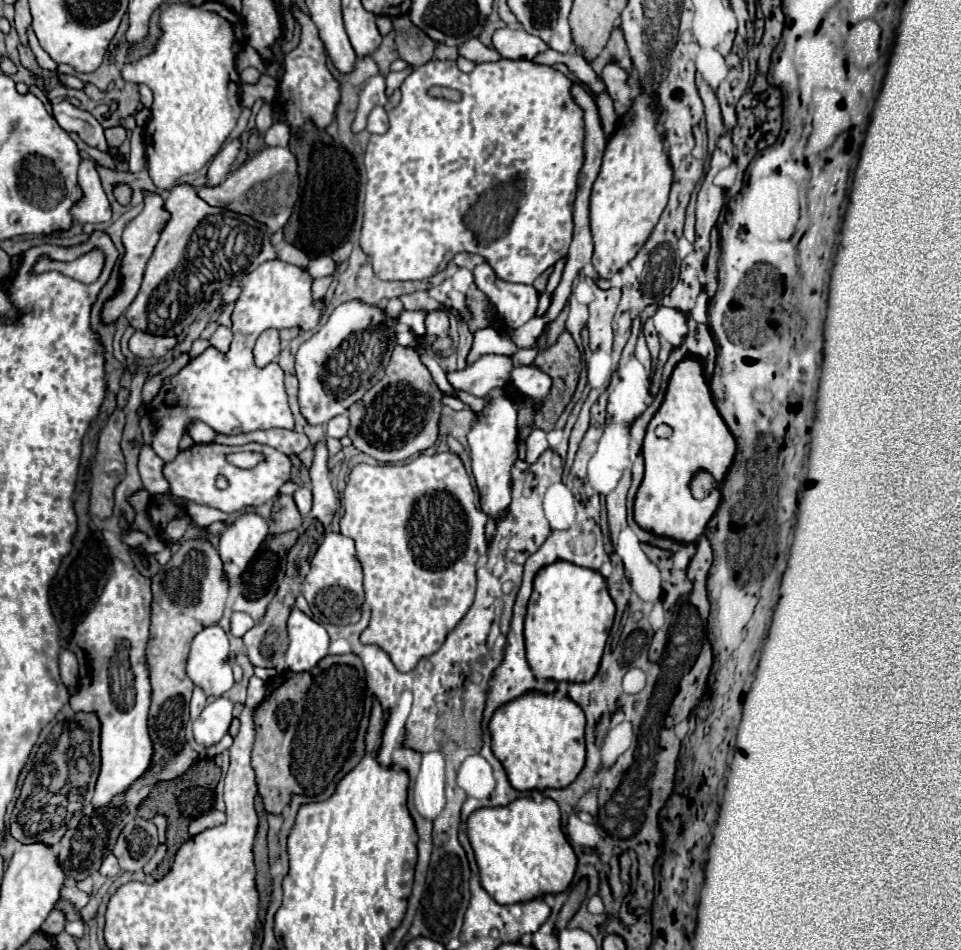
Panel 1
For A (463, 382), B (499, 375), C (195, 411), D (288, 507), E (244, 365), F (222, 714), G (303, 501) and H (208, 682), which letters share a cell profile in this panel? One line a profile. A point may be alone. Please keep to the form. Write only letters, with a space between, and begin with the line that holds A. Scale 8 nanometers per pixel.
A B
C E
D
F
G
H

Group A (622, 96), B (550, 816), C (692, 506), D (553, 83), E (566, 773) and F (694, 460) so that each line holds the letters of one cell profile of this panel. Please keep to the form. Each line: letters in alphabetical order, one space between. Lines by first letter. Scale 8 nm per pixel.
A
B
C F
D
E

